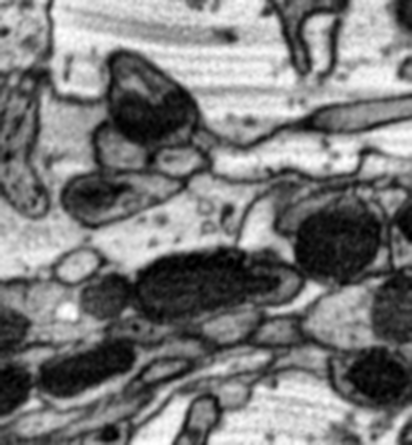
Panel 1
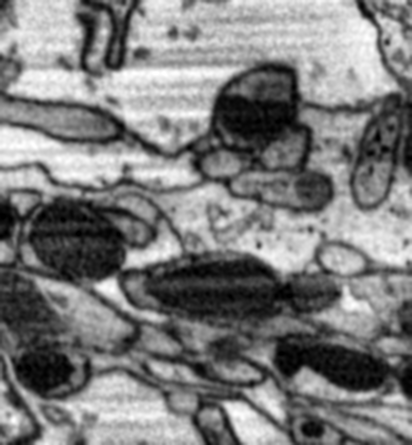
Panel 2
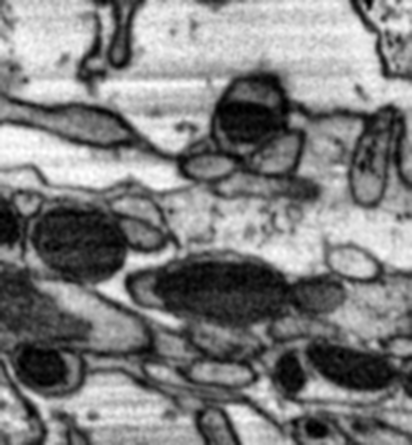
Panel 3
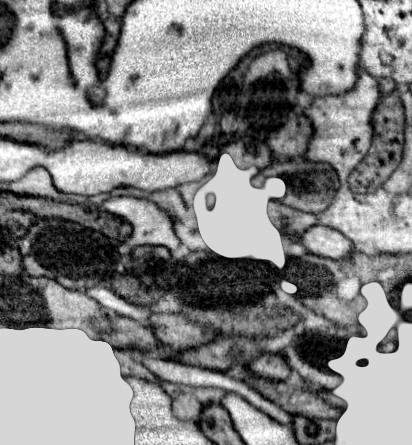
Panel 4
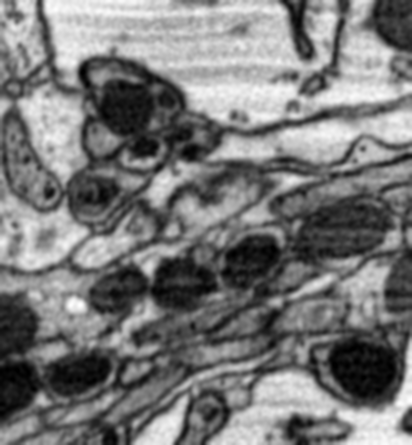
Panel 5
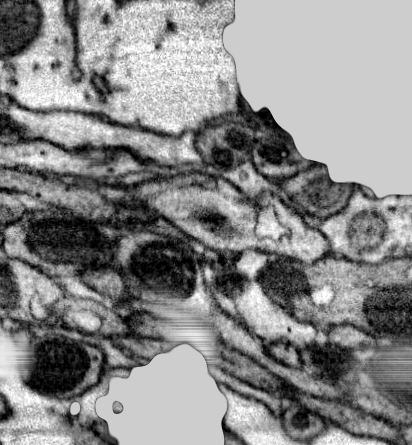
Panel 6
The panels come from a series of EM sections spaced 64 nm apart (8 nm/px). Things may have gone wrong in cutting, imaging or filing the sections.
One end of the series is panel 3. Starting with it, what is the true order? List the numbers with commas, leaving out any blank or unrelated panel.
3, 2, 1, 4, 5, 6

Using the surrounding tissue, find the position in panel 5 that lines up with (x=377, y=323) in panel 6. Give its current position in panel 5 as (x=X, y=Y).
(x=30, y=336)

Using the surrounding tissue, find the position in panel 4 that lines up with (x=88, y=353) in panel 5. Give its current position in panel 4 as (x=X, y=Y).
(x=330, y=336)

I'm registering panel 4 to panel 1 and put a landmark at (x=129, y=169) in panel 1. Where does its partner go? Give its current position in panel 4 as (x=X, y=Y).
(x=275, y=161)

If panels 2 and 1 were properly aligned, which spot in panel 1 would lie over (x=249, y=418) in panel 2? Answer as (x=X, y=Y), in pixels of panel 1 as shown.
(x=164, y=419)

